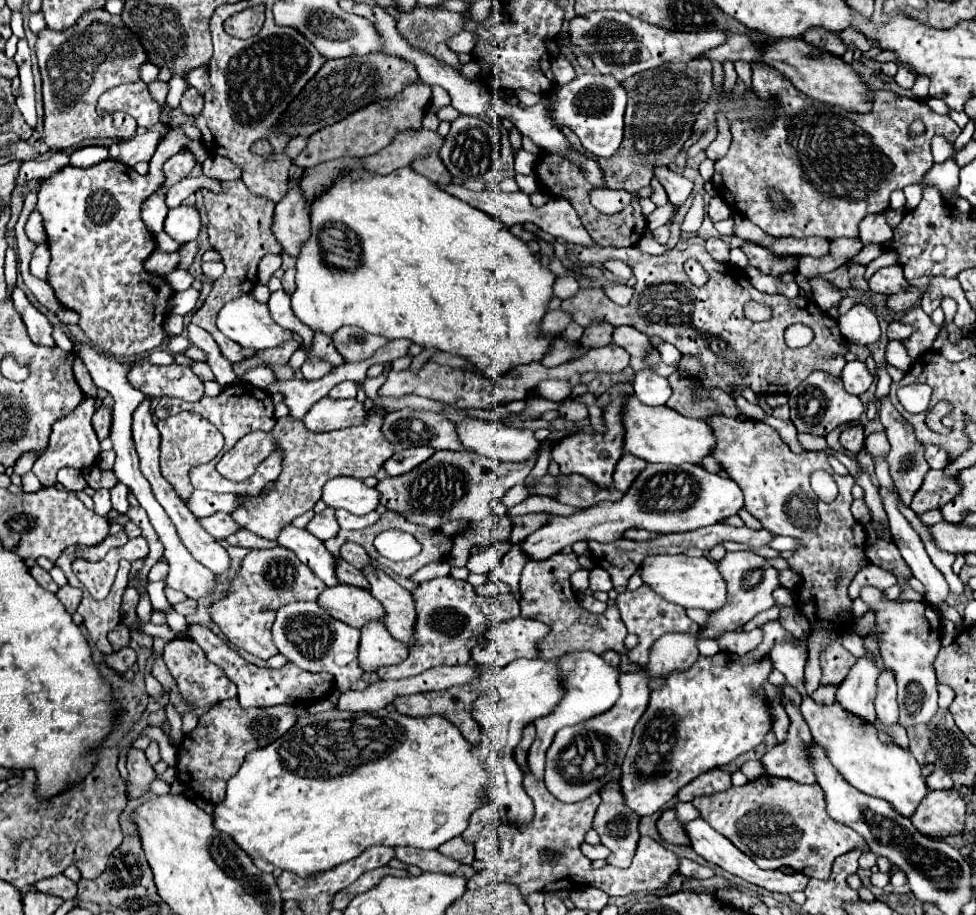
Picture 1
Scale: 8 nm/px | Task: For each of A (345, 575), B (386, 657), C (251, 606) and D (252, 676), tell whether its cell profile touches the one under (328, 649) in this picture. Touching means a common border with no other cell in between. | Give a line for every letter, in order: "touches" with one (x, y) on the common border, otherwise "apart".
A: apart
B: touches (357, 651)
C: touches (275, 615)
D: touches (315, 671)

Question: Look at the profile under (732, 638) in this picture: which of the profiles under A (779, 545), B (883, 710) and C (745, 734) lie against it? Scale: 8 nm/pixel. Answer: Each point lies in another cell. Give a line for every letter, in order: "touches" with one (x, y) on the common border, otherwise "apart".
A: apart
B: apart
C: touches (750, 650)

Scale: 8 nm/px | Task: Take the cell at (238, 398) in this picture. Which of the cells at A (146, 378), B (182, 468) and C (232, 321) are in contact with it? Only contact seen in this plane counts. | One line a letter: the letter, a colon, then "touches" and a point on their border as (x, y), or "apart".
A: touches (183, 399)
B: touches (203, 418)
C: apart

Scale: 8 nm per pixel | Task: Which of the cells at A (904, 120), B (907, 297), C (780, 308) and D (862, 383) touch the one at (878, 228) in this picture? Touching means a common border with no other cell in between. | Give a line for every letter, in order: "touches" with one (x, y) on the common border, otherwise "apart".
A: touches (868, 214)
B: apart
C: apart
D: apart

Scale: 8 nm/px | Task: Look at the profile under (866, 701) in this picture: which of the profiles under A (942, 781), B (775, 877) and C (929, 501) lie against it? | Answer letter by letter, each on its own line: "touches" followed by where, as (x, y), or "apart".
A: apart
B: apart
C: apart

